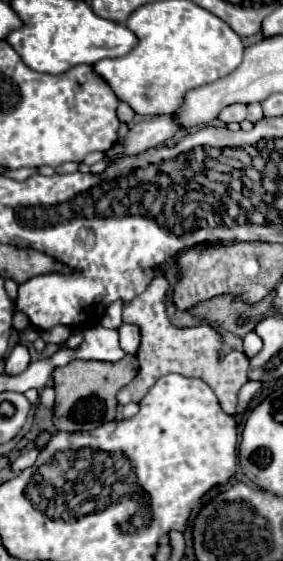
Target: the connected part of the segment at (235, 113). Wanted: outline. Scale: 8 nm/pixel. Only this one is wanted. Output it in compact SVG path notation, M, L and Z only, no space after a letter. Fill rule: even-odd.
M230 104L228 108L224 108L218 116L224 124L228 122L242 122L246 118L246 104Z

